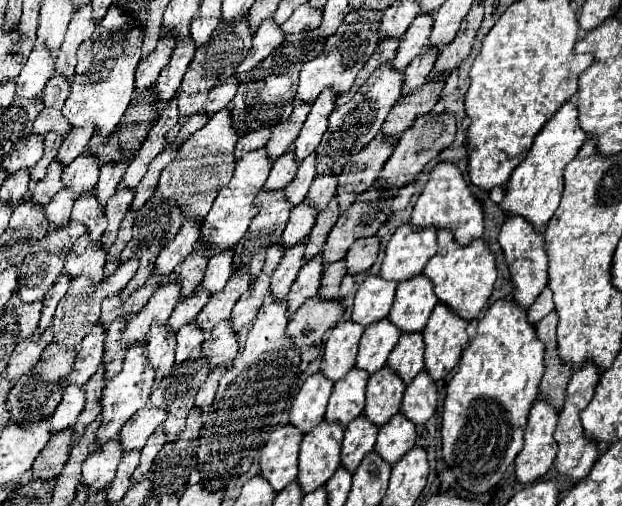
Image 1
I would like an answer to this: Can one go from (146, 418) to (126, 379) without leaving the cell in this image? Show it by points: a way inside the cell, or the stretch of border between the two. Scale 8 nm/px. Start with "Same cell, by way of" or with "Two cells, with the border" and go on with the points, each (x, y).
Two cells, with the border (117, 440), (118, 433), (124, 426), (124, 423), (129, 421), (130, 417), (133, 417), (140, 409), (146, 408), (148, 405)

